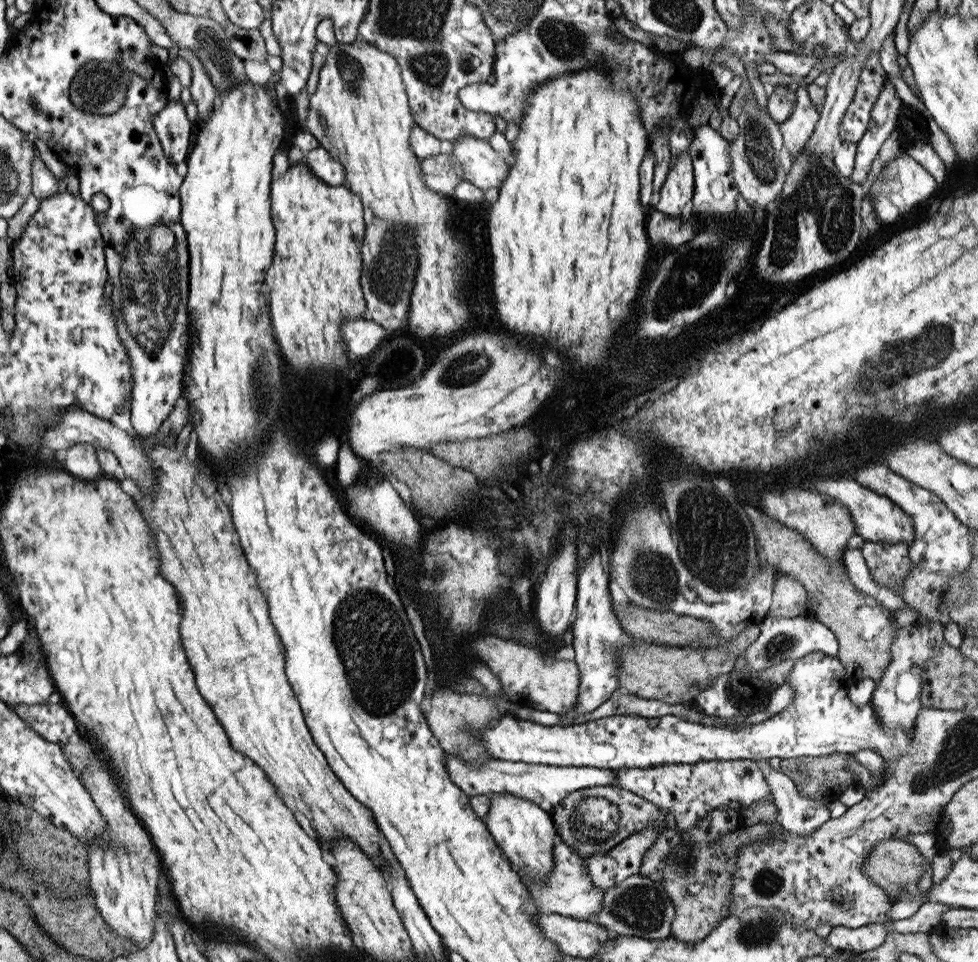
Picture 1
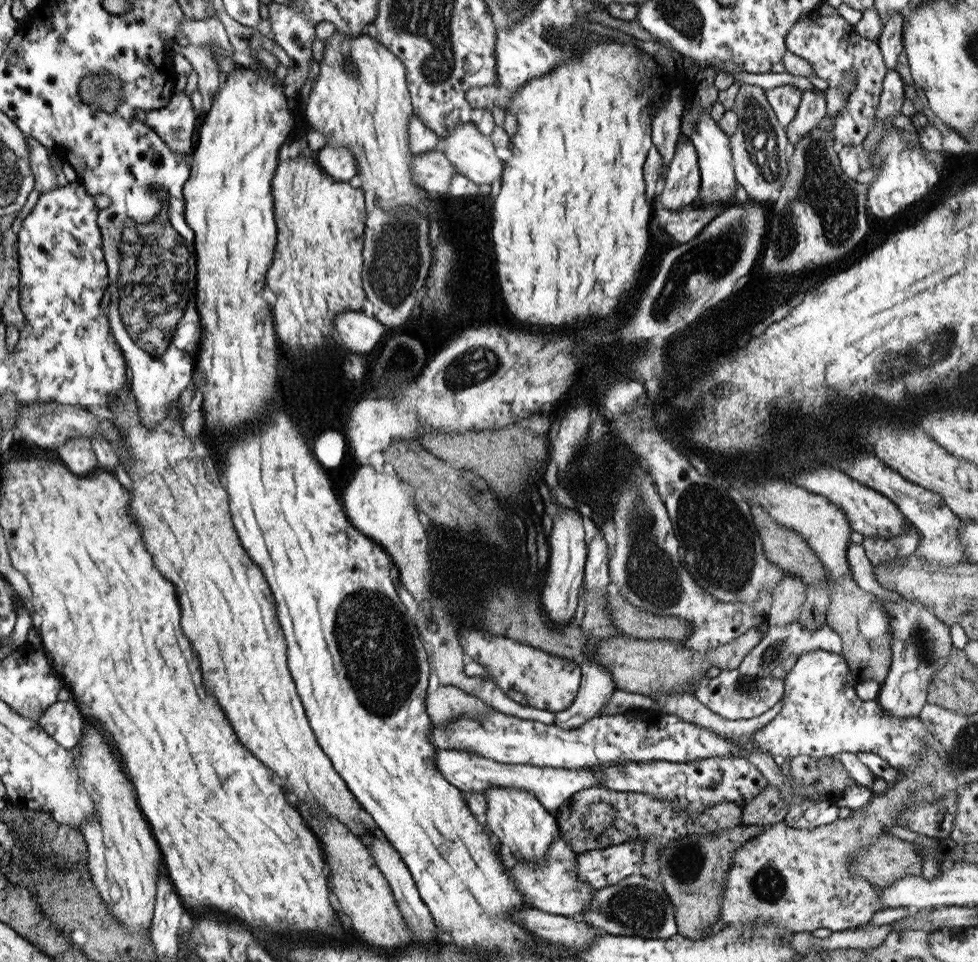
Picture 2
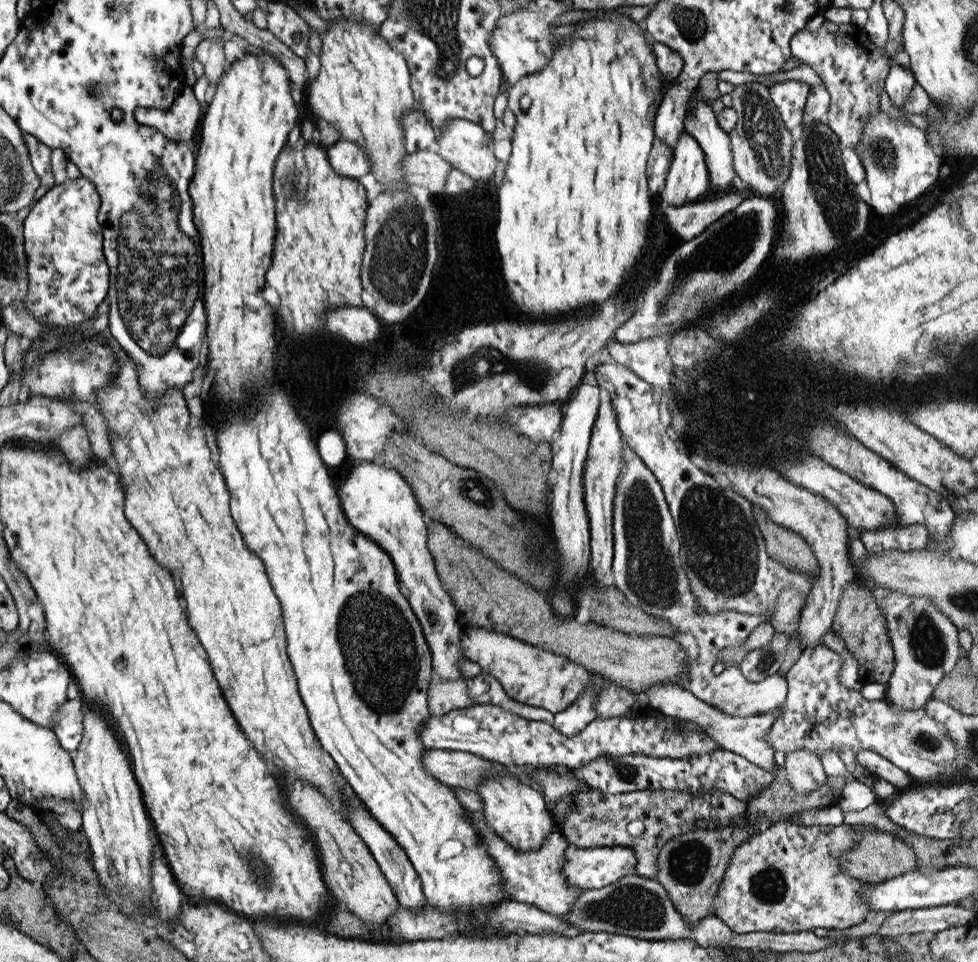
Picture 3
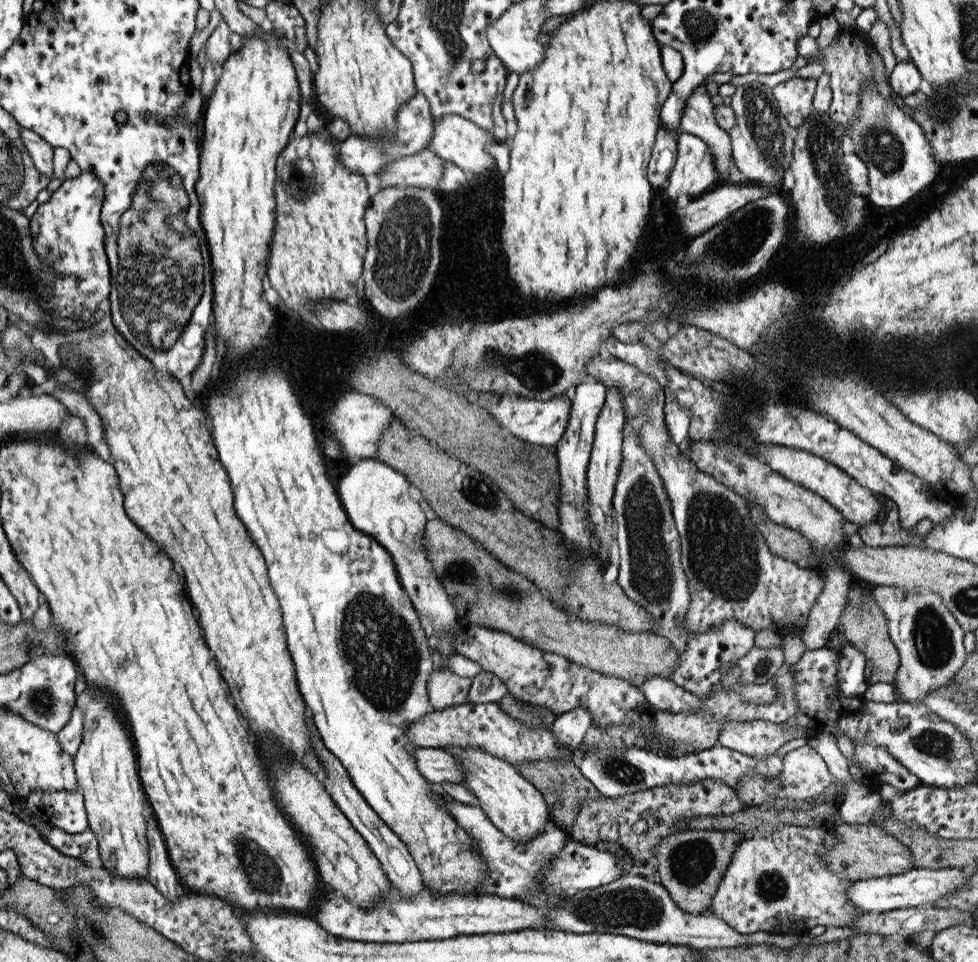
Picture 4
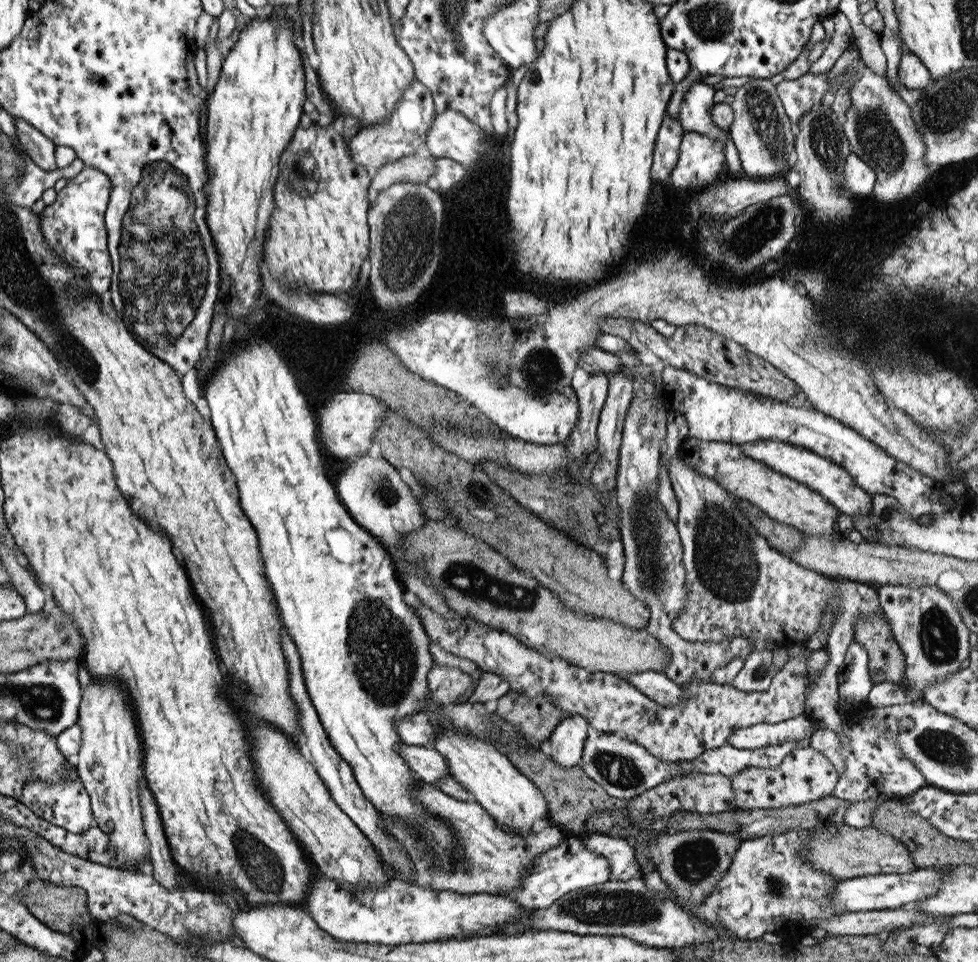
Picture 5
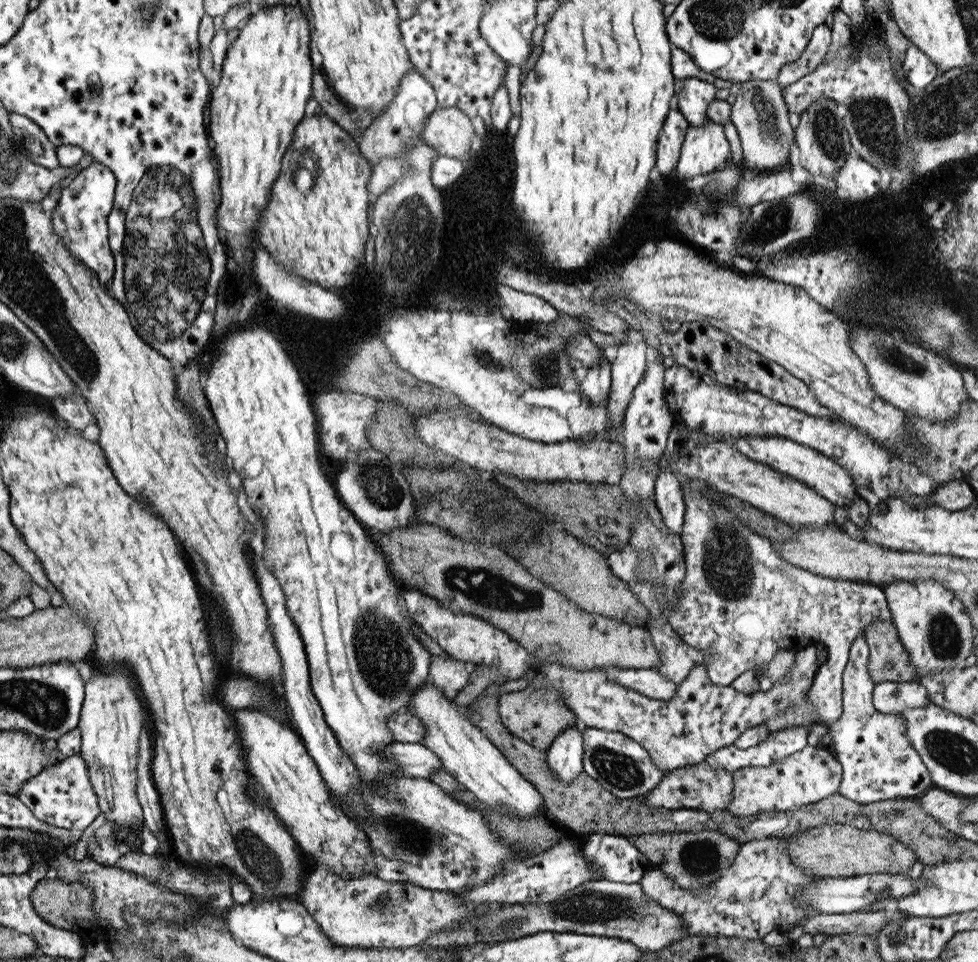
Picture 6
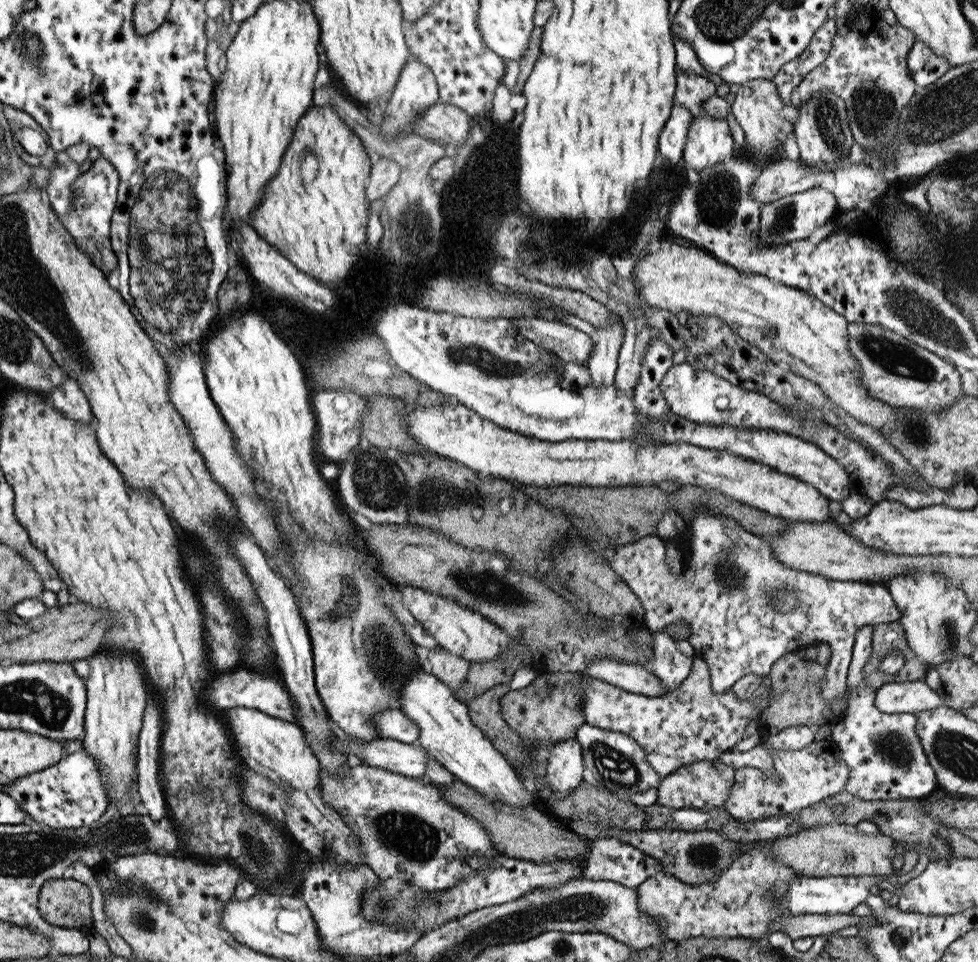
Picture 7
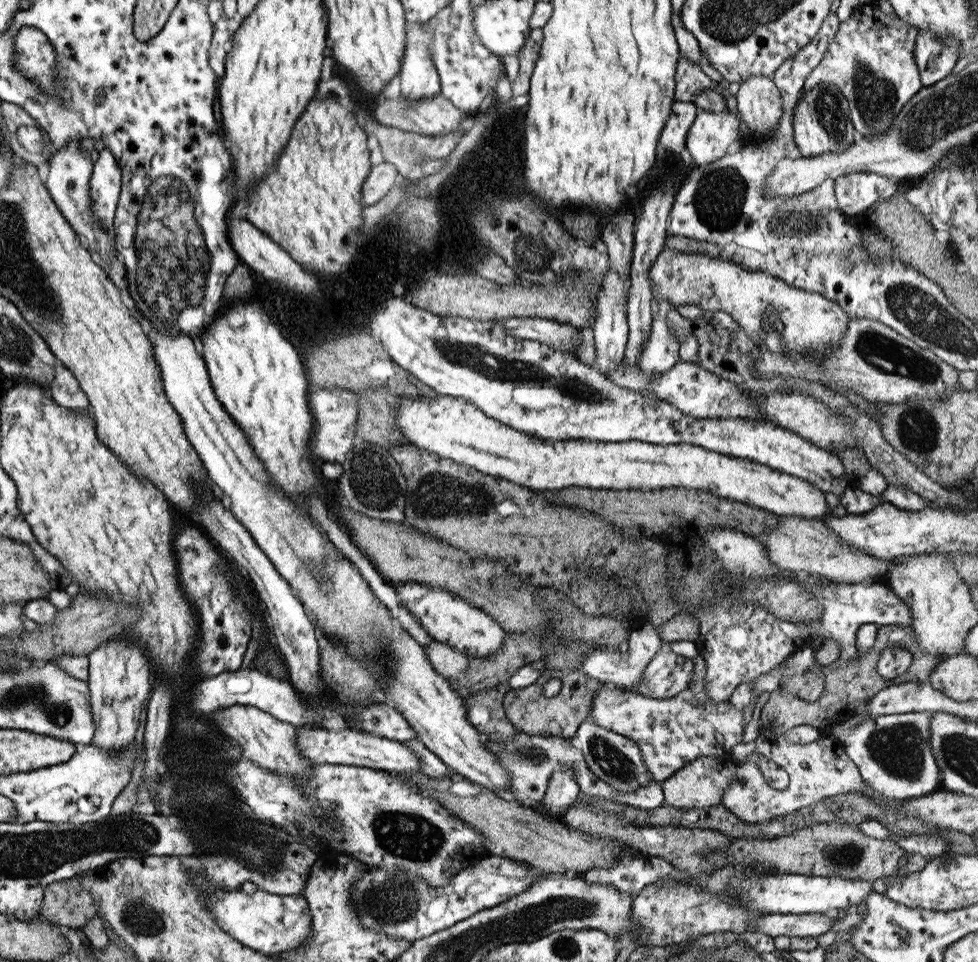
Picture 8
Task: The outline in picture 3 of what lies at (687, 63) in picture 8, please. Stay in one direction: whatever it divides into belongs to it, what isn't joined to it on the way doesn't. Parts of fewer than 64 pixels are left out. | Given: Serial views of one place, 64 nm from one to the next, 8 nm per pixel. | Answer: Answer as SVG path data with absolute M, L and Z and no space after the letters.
M698 100L694 103L692 113L685 117L685 132L695 138L706 156L707 196L731 190L733 178L737 175L733 168L731 138L720 128L711 104Z

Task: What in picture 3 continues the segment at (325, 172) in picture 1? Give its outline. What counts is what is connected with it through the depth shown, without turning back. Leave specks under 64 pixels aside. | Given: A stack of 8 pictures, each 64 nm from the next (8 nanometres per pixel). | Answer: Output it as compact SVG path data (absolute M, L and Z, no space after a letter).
M338 140L327 147L327 155L330 167L340 176L357 179L371 172L368 155L354 141Z

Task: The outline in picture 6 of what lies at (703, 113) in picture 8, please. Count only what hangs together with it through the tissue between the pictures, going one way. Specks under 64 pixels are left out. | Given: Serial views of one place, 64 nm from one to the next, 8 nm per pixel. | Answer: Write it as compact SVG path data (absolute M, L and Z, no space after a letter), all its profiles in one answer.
M709 120L704 126L692 126L685 134L678 165L675 167L678 180L687 181L698 174L710 174L729 162L730 143L722 124Z

